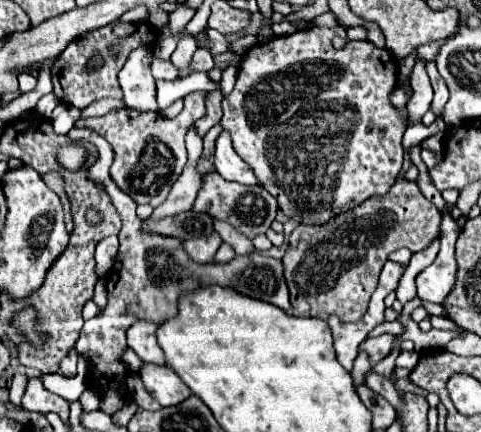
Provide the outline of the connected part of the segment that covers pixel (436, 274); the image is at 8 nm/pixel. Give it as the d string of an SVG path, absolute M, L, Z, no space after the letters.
M444 213L442 227L440 227L440 253L436 261L416 277L418 297L422 301L442 305L444 299L450 295L456 281L454 245L456 245L458 233L460 233L458 223L448 213Z

